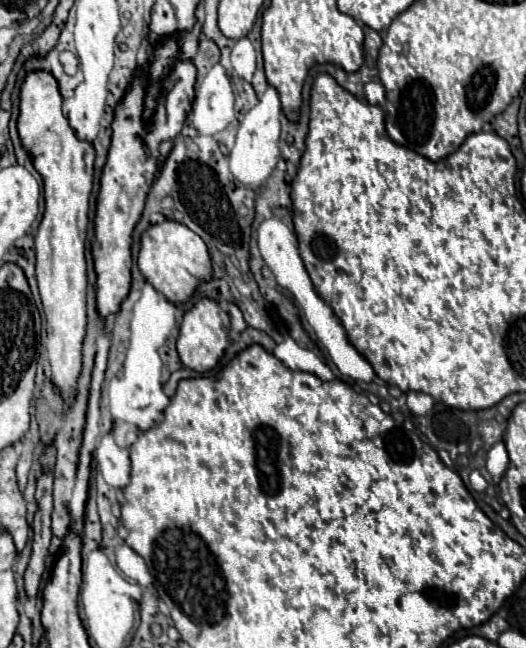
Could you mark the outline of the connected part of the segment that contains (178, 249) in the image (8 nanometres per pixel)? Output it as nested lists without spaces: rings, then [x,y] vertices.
[[[166,220],[162,224],[154,224],[142,234],[142,246],[138,256],[138,268],[144,278],[170,300],[172,304],[184,304],[192,298],[200,282],[208,282],[212,278],[212,262],[206,244],[198,234],[180,222]]]

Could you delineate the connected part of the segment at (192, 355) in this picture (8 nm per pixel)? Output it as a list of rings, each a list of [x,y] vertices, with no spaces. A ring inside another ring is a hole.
[[[202,298],[200,302],[196,302],[184,314],[184,320],[180,324],[180,336],[178,336],[178,342],[176,342],[176,350],[178,350],[182,366],[196,370],[200,374],[216,368],[220,358],[224,356],[228,344],[230,344],[228,330],[230,330],[230,318],[218,306],[218,302],[210,302],[210,298]]]

